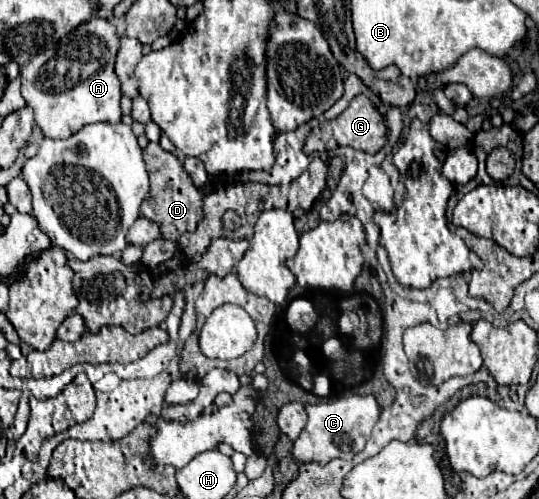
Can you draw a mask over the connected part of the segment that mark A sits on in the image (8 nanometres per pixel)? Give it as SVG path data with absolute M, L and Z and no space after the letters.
M95 17L95 19L79 25L79 29L73 29L71 33L67 33L67 37L63 37L63 41L59 41L59 45L55 45L53 49L37 53L21 69L23 99L27 101L27 107L33 109L35 123L41 127L45 137L67 139L89 123L111 123L111 125L115 125L121 121L121 109L119 109L121 81L113 71L117 51L119 51L119 35L117 35L115 25L109 19Z

